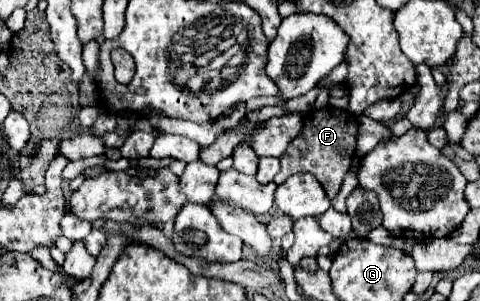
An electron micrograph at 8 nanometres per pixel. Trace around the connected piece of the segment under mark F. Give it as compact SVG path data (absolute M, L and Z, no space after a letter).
M332 106L308 112L304 116L304 126L300 134L288 144L286 152L280 156L282 168L276 174L274 182L284 184L284 180L292 174L312 172L324 186L328 198L332 200L342 186L344 174L352 166L352 158L356 156L356 136L358 136L358 116L354 116L352 112Z

